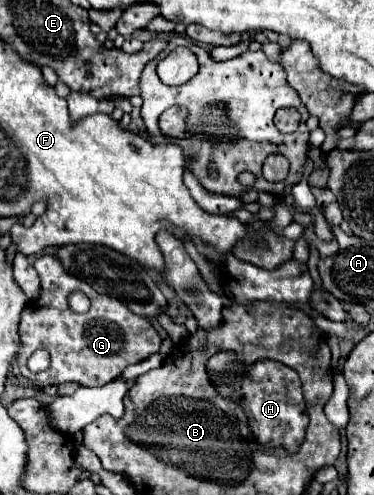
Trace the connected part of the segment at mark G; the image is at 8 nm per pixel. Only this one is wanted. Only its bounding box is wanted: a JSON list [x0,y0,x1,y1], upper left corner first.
[18,255,162,387]

